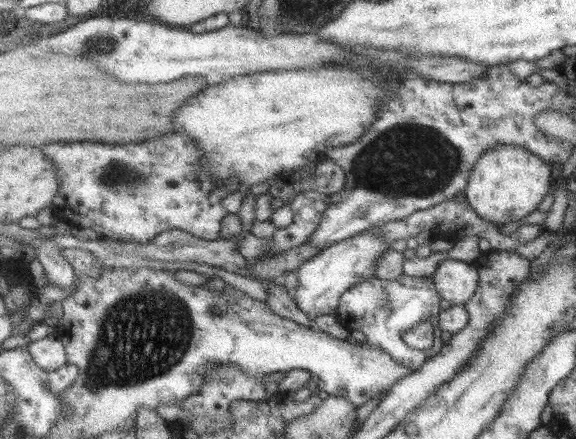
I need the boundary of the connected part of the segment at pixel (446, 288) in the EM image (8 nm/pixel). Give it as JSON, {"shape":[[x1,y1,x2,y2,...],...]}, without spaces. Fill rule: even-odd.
{"shape":[[449,259,441,262,433,276,444,299,466,305,478,292,481,275,475,263]]}

